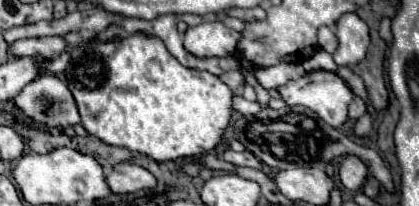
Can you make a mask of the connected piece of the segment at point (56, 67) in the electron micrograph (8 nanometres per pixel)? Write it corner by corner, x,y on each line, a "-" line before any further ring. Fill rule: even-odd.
63,53
60,55
59,58
51,61
51,62
44,62
40,65
40,68
44,71
53,72
56,75
61,75
64,73
64,70
70,64
70,54

